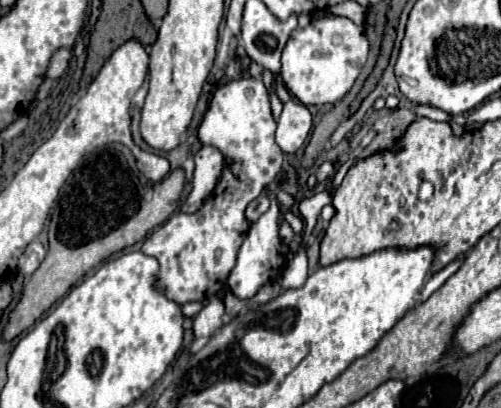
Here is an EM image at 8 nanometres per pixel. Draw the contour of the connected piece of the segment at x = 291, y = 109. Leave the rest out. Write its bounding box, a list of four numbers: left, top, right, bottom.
[275,100,313,154]

